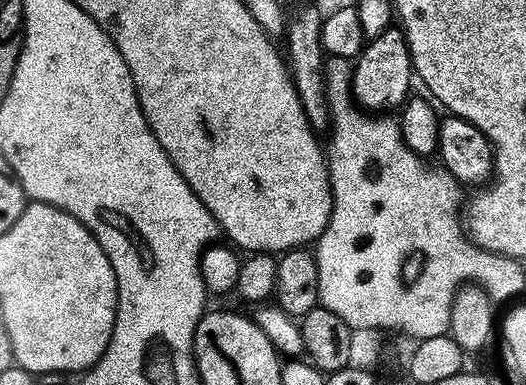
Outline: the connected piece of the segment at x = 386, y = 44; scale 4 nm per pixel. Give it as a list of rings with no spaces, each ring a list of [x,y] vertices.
[[[392,28],[364,45],[351,70],[351,97],[354,105],[367,112],[387,112],[390,106],[402,107],[412,93],[413,67],[407,37],[402,29]]]

